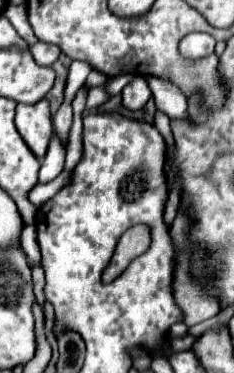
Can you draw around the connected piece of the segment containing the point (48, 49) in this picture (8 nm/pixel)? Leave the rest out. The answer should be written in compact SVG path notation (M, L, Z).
M42 41L36 43L34 47L30 47L30 51L32 51L32 55L34 55L38 65L52 65L58 59L58 55L60 55L60 49L56 45L42 43Z

